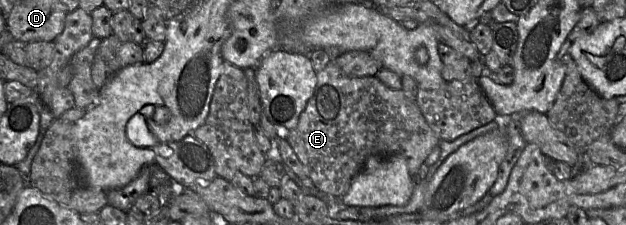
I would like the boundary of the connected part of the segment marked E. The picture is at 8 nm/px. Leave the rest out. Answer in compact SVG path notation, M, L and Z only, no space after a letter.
M334 60L330 61L323 70L317 72L317 84L315 87L315 91L312 97L308 100L305 109L301 113L296 128L289 131L286 140L293 148L299 160L306 167L308 175L313 182L314 188L322 193L334 196L336 198L341 198L347 193L353 179L364 169L367 161L370 159L383 158L392 155L401 155L406 159L409 172L414 177L417 174L421 165L425 162L426 158L429 156L432 150L440 144L441 141L438 135L427 123L416 101L409 99L402 90L393 90L387 87L376 76L348 76L340 70Z

